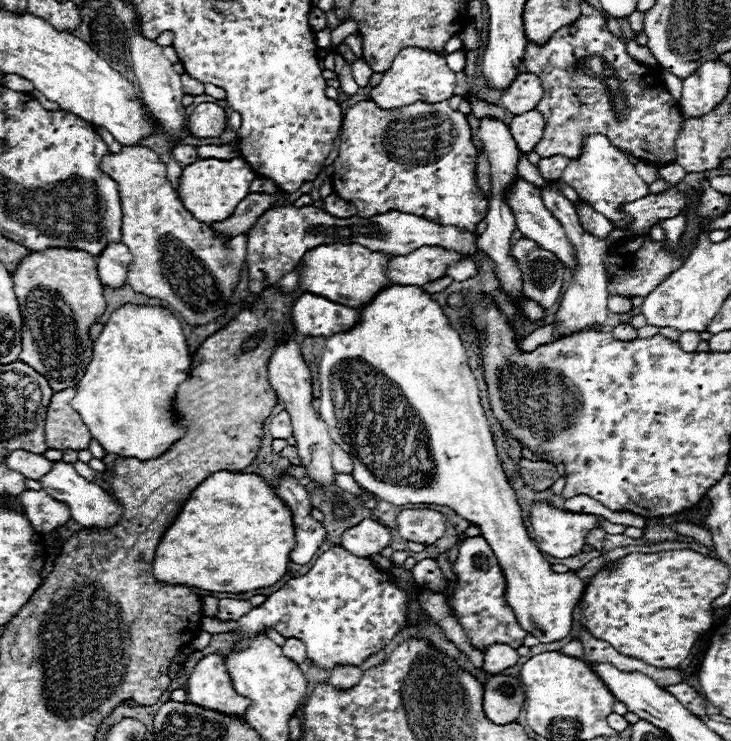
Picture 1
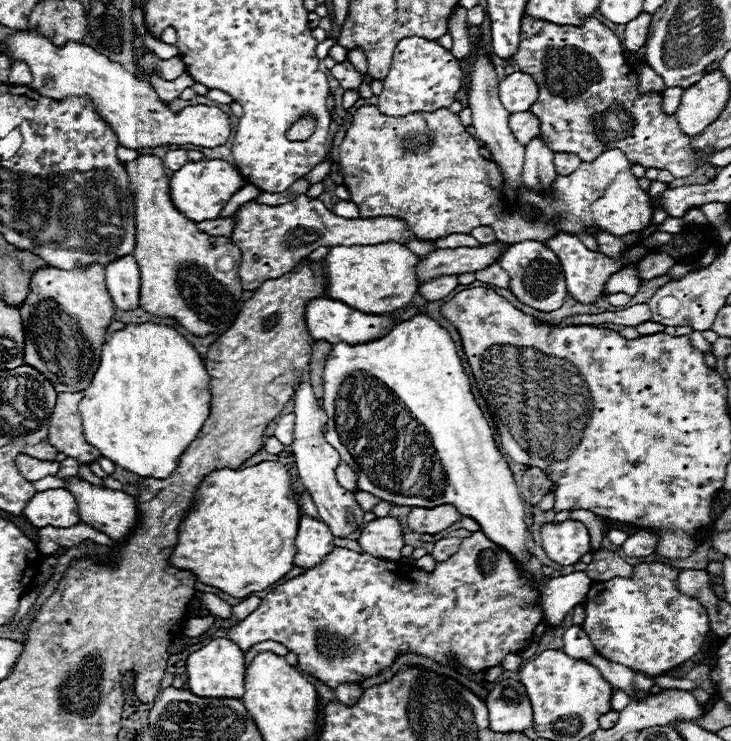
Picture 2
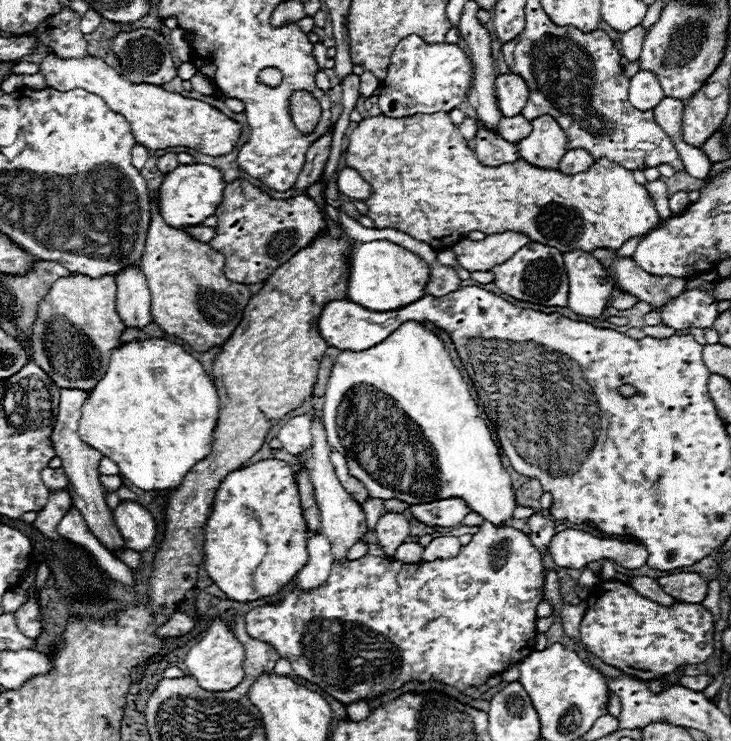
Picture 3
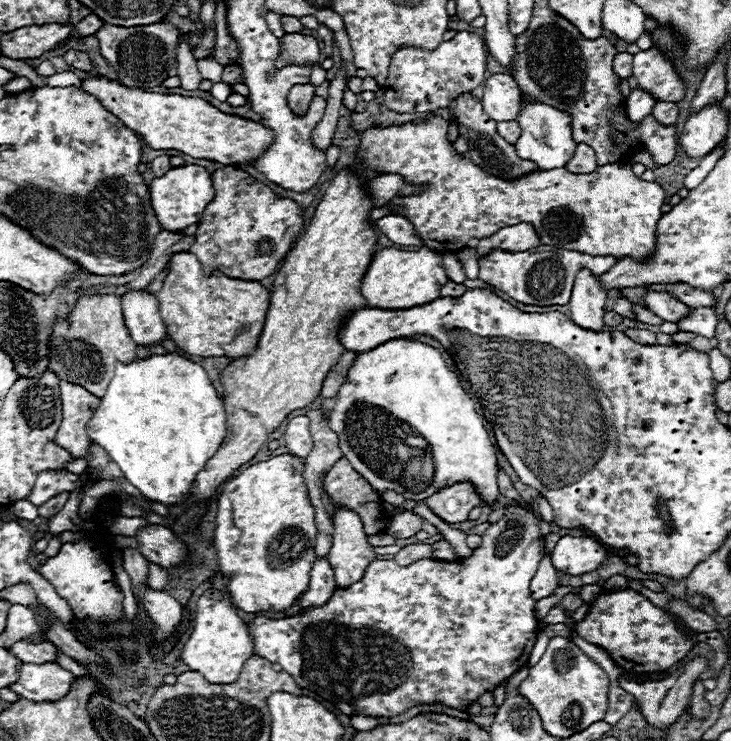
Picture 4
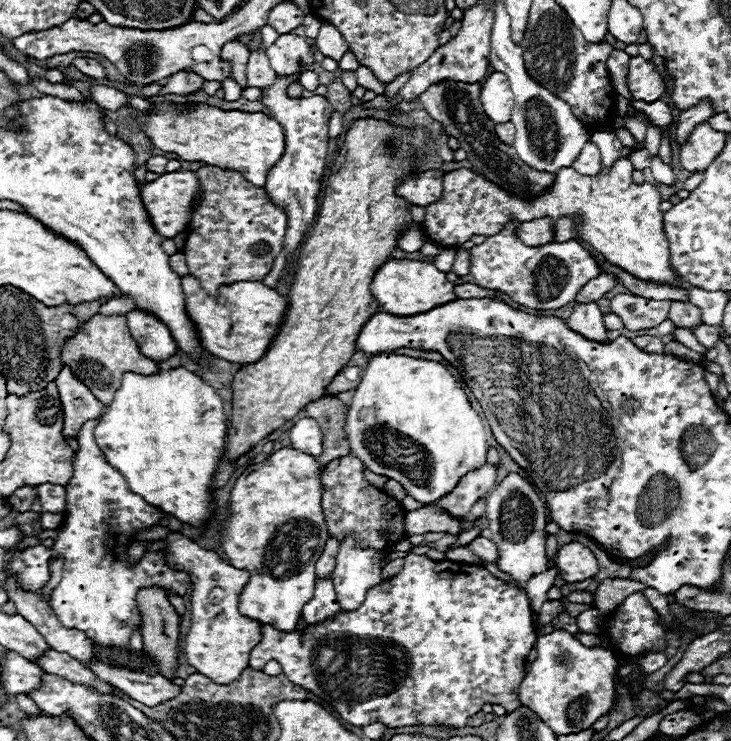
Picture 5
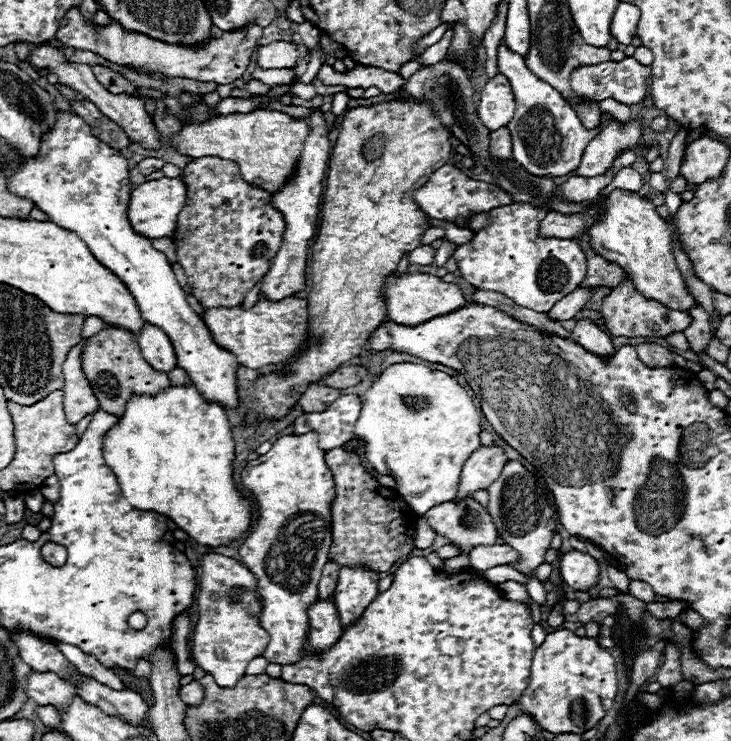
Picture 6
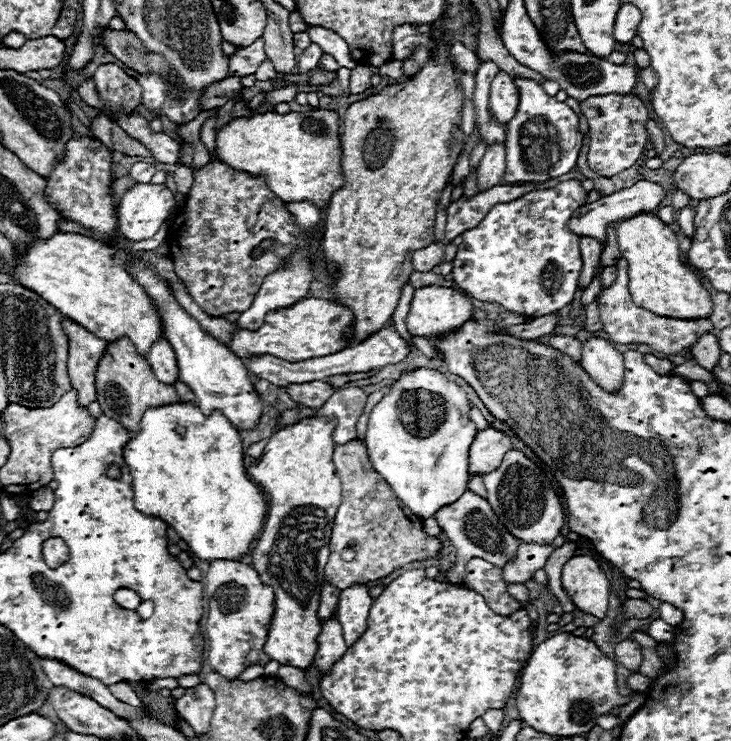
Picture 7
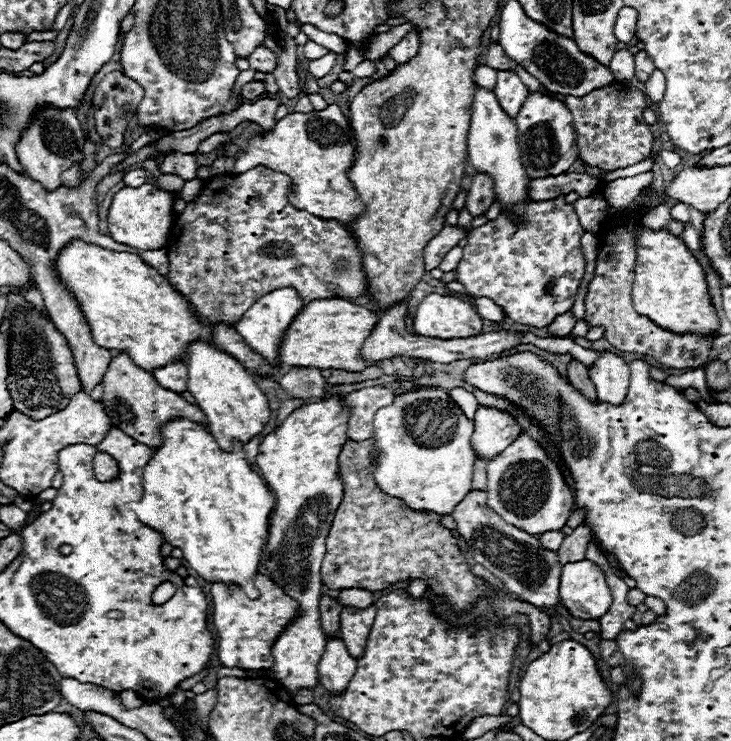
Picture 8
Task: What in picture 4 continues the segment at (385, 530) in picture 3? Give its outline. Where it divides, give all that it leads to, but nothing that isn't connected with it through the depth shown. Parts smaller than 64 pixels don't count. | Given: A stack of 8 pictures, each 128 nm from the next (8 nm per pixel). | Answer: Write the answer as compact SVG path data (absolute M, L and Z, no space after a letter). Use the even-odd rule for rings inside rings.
M404 512L404 514L396 514L388 528L386 528L386 534L394 536L394 538L410 538L414 536L416 532L422 530L422 516L414 514L414 512Z

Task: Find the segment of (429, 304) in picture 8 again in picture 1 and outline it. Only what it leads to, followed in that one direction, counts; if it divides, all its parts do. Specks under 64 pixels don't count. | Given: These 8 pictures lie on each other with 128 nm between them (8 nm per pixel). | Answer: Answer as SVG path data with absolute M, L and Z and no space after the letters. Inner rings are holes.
M320 244L308 250L302 258L304 270L300 276L300 288L350 308L362 308L392 284L386 278L390 258L390 254L374 252L360 244Z

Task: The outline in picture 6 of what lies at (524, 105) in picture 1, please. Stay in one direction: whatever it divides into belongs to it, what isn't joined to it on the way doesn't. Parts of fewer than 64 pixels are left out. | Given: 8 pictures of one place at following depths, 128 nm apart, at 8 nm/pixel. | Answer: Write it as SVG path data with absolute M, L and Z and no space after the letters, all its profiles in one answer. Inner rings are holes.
M498 74L492 80L488 80L478 104L478 118L488 128L488 132L506 126L514 116L514 108L516 102L508 78Z

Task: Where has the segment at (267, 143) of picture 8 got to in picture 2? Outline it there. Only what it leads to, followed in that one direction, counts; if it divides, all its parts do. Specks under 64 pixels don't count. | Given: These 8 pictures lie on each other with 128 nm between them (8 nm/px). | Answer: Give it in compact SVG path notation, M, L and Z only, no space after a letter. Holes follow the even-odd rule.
M20 30L14 36L8 36L2 48L12 60L24 60L30 66L34 78L30 88L40 92L42 96L52 96L60 100L70 94L88 94L94 100L98 114L106 122L110 122L124 148L140 150L168 144L194 144L200 148L216 148L224 146L230 138L230 118L220 108L196 104L174 112L168 104L160 100L152 84L136 78L118 62L112 62L90 46L68 42L64 48L58 48L48 38L32 30Z

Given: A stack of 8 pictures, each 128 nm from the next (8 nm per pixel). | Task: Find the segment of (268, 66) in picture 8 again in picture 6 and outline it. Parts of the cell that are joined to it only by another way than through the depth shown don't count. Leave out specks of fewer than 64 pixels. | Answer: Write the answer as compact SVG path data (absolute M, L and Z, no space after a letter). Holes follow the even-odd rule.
M70 8L66 12L66 16L54 36L54 40L60 46L98 52L100 56L104 56L116 64L132 66L136 72L140 72L140 66L144 66L152 72L164 72L168 76L182 76L182 78L192 78L192 80L202 80L202 82L218 82L218 84L230 84L246 74L260 38L262 38L262 28L252 24L252 26L236 30L236 32L224 32L222 38L218 38L218 40L210 38L204 48L184 48L184 46L174 46L174 44L160 44L158 40L152 40L144 34L126 32L118 24L110 24L106 28L100 28L100 32L94 32L94 28L90 24L86 24L86 20L82 18L78 8Z

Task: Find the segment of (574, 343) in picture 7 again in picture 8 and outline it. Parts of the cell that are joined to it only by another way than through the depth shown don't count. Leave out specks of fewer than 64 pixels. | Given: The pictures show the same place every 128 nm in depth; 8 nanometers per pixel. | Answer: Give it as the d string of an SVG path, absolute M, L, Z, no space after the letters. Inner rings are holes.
M570 360L568 368L566 368L568 380L572 382L572 386L586 398L586 400L596 400L596 390L594 384L588 378L588 370L580 360Z

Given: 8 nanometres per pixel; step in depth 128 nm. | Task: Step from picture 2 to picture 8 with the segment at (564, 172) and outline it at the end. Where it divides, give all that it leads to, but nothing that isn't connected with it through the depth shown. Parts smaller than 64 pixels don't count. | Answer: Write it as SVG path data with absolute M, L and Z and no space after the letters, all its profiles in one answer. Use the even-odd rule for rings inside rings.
M612 82L610 86L596 88L580 98L566 96L564 104L572 112L578 156L588 166L616 170L634 166L650 156L654 136L642 118L642 112L650 102L642 90L628 86L628 82Z

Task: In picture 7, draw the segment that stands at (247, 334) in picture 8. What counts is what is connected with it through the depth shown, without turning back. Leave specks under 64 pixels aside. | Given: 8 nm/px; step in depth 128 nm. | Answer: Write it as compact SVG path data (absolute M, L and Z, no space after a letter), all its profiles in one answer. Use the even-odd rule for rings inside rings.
M302 254L290 256L290 268L266 276L252 306L240 314L236 324L246 330L258 330L270 310L290 308L308 294L312 282L310 260Z

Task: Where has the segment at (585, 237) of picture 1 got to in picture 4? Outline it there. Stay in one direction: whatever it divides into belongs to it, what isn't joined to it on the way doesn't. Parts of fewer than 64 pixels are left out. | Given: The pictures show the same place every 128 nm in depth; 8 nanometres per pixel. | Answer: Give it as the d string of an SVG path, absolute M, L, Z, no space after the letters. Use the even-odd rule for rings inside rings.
M522 94L522 98L520 98L520 112L518 112L518 116L516 116L516 122L520 124L520 130L522 130L520 138L518 138L516 144L514 144L514 146L516 146L516 154L518 154L520 158L538 164L538 168L542 168L542 170L552 170L552 168L566 166L568 160L574 156L578 144L576 144L574 138L572 138L572 116L570 116L570 114L566 114L566 112L562 112L562 110L556 110L554 106L544 104L544 102L532 102L532 104L528 104L528 100L526 100L524 94Z

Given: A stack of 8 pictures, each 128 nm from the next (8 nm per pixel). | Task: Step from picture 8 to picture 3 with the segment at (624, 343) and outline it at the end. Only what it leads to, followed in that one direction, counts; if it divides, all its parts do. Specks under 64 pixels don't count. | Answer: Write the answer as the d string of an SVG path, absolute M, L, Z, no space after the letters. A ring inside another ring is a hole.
M618 294L618 296L612 300L612 306L614 306L616 310L628 310L628 308L632 308L634 304L636 304L636 298L630 296L630 294Z

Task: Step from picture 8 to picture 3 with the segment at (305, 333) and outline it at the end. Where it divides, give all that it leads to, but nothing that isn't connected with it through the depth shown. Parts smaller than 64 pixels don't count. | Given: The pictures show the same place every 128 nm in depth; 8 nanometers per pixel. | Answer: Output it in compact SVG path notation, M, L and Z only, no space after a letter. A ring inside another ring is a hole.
M152 202L152 222L146 238L146 248L144 256L140 258L140 268L142 274L146 276L148 288L150 288L150 306L152 306L152 318L154 322L170 336L180 338L186 342L194 352L208 352L210 348L224 346L226 340L232 336L236 326L242 320L244 308L248 300L254 296L246 284L232 282L224 276L224 256L214 252L208 244L194 242L188 238L186 230L182 228L172 228L164 222L164 218L158 212L158 204Z

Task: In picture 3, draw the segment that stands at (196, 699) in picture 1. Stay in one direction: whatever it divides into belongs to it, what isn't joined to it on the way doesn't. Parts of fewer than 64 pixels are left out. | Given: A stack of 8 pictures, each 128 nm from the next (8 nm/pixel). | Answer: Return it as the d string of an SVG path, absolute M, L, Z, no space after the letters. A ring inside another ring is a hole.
M216 616L207 627L206 631L199 637L196 644L190 648L190 652L186 654L186 666L188 672L192 676L196 676L198 684L204 690L232 690L234 686L238 686L244 678L244 646L236 640L232 628L228 626L226 620L220 616Z

